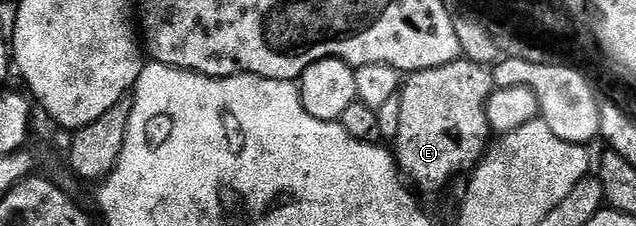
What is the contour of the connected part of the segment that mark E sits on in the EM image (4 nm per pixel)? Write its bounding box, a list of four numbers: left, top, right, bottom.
[395,59,493,193]

